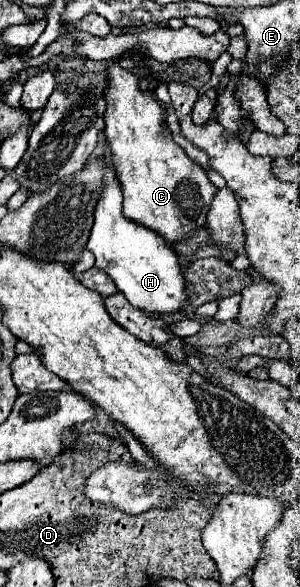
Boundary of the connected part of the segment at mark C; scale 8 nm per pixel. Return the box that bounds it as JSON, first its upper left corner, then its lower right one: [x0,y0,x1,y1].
[104,55,218,245]

